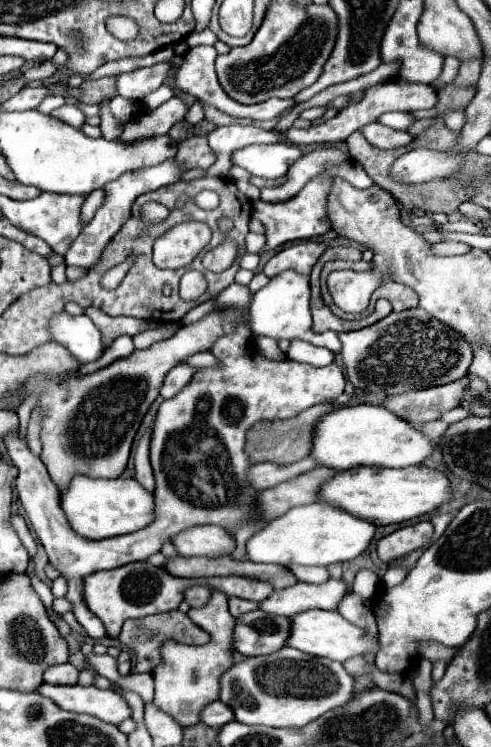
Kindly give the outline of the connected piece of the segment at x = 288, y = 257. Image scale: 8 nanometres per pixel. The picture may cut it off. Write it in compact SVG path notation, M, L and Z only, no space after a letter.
M304 241L304 243L290 245L282 249L280 253L276 253L266 263L265 274L269 274L269 277L272 278L290 269L290 271L304 271L304 275L310 275L314 263L324 251L326 251L326 245L318 241Z

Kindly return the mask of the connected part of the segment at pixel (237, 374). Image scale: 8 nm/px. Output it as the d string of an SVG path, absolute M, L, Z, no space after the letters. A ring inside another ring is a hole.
M248 315L234 333L224 335L214 343L212 353L220 359L220 365L200 369L188 387L160 405L150 443L158 517L150 527L138 533L118 535L104 541L90 541L76 535L76 531L68 527L64 511L60 511L58 487L52 483L40 457L36 457L20 437L20 429L14 429L4 437L8 455L18 467L16 491L20 503L44 545L50 563L68 581L66 599L74 603L74 615L92 639L106 637L106 631L100 619L96 619L96 615L92 615L84 603L82 579L86 575L102 569L116 569L134 561L144 561L158 553L166 541L172 541L176 533L196 525L220 525L230 529L238 543L232 559L242 561L246 553L246 541L266 525L256 519L254 509L254 499L260 491L252 491L252 485L246 477L248 467L252 467L252 461L244 453L248 429L258 421L296 417L300 411L332 401L344 393L346 381L336 363L328 367L312 367L290 359L268 361L256 349L248 349L244 343L250 343L252 333L246 319ZM196 409L206 409L206 417L202 417Z

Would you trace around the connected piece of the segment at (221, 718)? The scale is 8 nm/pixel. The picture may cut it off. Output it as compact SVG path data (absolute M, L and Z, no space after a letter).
M214 701L202 711L202 723L216 727L216 729L222 727L224 723L230 723L232 719L234 719L234 711L228 709L228 705L224 705L222 701Z

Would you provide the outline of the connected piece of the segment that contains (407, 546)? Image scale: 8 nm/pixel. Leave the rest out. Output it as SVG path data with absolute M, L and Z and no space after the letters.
M430 521L402 527L378 541L378 557L384 563L392 563L416 549L424 549L430 543L432 533L434 533L434 527Z

